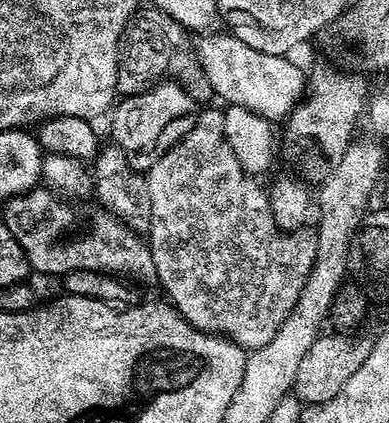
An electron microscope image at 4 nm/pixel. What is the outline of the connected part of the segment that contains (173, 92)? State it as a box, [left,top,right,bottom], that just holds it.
[111,81,195,171]

